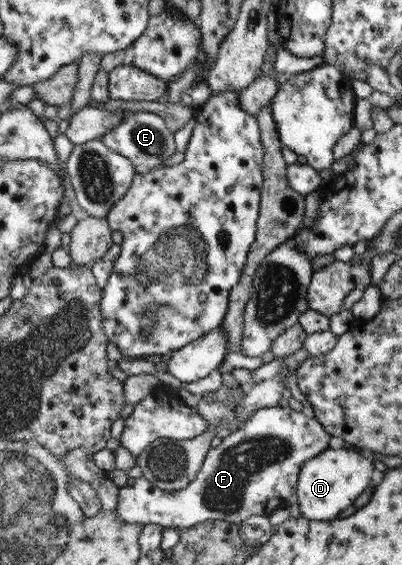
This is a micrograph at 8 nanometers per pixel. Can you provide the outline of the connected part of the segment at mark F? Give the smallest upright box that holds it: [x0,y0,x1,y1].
[117,405,330,531]

